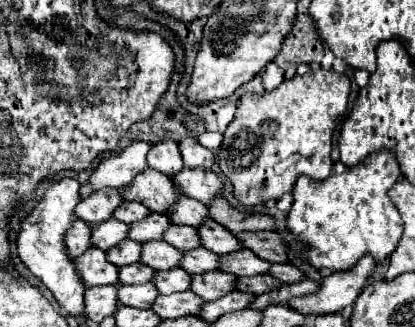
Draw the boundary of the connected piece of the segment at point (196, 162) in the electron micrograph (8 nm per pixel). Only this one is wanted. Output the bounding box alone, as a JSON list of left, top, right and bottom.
[179,138,213,168]

